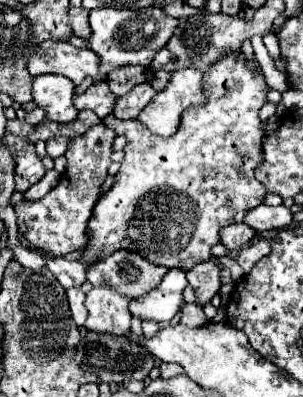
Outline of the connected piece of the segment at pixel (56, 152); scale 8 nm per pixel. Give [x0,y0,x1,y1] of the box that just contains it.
[47,136,67,158]

